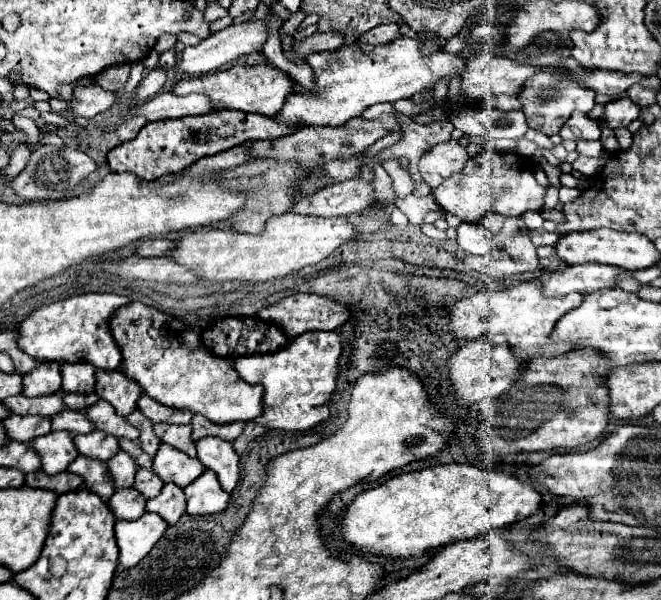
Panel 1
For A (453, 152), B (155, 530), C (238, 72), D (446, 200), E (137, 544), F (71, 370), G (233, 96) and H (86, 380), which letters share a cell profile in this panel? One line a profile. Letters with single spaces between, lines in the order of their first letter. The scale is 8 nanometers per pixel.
A
B E
C G
D
F H

